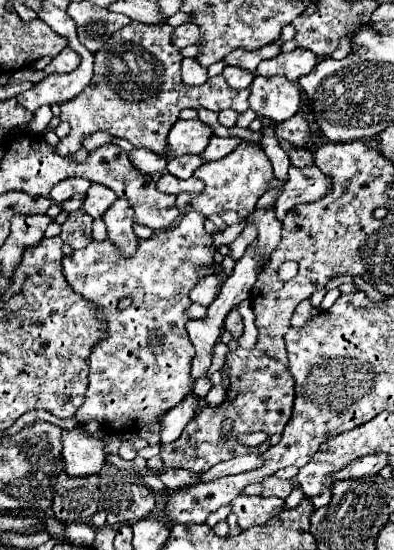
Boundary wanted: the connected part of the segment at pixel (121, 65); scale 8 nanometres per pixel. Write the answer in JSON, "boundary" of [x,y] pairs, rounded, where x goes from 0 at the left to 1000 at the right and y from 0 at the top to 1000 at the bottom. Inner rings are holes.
{"boundary":[[[335,40],[335,44],[315,47],[305,58],[289,58],[274,69],[264,87],[239,98],[244,102],[239,105],[239,135],[244,138],[234,142],[234,149],[213,160],[213,167],[203,175],[157,189],[152,218],[168,218],[183,236],[142,265],[142,276],[152,276],[152,284],[178,284],[178,280],[198,276],[208,269],[208,255],[223,244],[239,244],[249,236],[279,240],[284,247],[299,247],[299,251],[320,251],[345,269],[376,269],[396,280],[416,280],[421,276],[421,247],[426,247],[437,225],[452,218],[457,200],[467,200],[467,196],[492,196],[492,200],[523,196],[523,200],[538,200],[538,204],[558,204],[558,200],[574,200],[574,196],[589,196],[599,204],[624,204],[629,200],[635,167],[584,160],[574,153],[569,138],[543,138],[543,142],[523,145],[523,153],[513,153],[513,156],[477,156],[457,145],[462,98],[457,98],[457,87],[447,87],[437,80],[437,55],[442,51],[431,44],[386,47],[386,44]]]}

